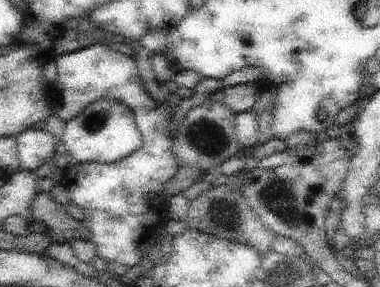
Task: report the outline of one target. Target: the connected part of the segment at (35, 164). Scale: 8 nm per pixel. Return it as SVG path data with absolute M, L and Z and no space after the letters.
M27 129L23 131L17 140L18 157L21 170L38 169L50 158L55 156L58 138L47 130Z

